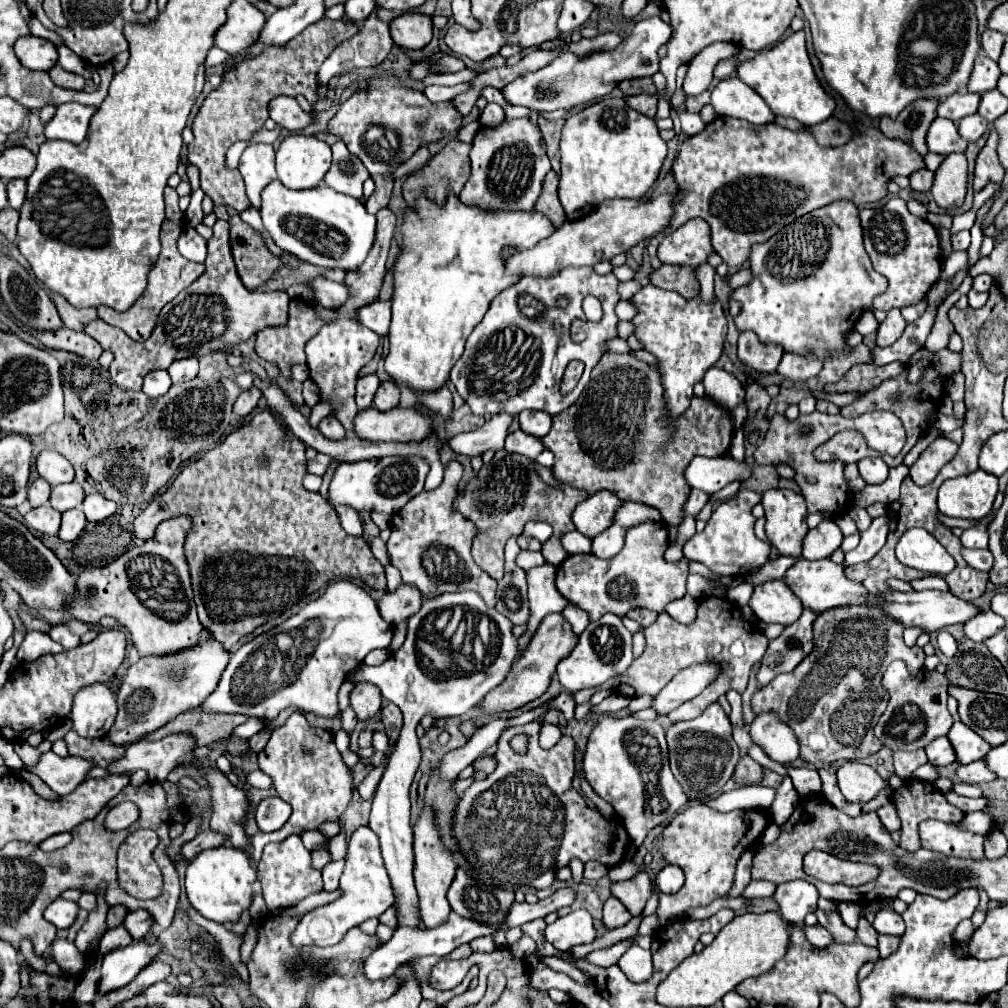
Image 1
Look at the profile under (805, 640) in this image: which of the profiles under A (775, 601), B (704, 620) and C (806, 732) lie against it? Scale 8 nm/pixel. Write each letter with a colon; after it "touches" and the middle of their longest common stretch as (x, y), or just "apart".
A: touches (796, 620)
B: touches (765, 651)
C: touches (803, 659)

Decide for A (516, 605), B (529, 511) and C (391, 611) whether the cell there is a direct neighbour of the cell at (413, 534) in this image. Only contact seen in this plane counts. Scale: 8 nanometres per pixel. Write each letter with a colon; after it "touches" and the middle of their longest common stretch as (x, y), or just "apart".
A: touches (495, 593)
B: touches (473, 539)
C: touches (415, 586)

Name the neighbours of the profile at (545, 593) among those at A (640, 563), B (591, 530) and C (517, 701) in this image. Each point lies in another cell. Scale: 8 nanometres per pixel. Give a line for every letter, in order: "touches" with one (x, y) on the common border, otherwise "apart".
A: touches (558, 588)
B: apart
C: touches (537, 627)

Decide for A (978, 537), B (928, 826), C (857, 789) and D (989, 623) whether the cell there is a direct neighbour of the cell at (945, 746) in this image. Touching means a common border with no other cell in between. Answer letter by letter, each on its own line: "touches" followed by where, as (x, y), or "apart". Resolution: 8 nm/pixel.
A: apart
B: apart
C: apart
D: apart

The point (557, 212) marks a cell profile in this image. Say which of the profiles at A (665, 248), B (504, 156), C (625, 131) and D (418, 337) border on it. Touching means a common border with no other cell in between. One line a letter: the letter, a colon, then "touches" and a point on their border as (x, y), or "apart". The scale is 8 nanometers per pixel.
A: apart
B: touches (541, 189)
C: touches (559, 199)
D: touches (547, 216)

